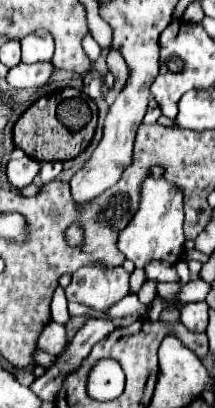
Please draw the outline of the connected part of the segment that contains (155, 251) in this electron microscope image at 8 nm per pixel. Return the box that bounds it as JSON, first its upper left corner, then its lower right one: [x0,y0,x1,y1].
[117,169,185,269]

